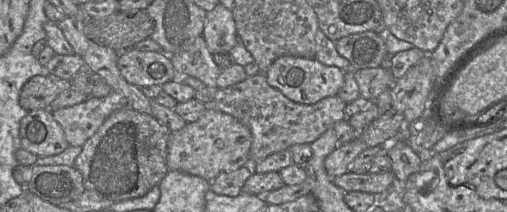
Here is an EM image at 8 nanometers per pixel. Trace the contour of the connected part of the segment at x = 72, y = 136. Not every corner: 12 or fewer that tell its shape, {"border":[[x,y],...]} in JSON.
{"border":[[112,91],[52,111],[70,146],[83,146],[115,111]]}

